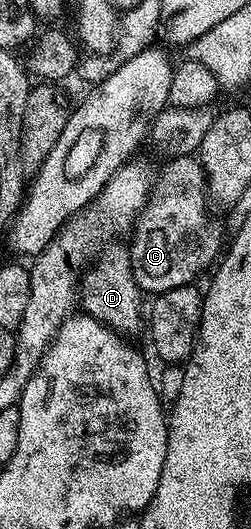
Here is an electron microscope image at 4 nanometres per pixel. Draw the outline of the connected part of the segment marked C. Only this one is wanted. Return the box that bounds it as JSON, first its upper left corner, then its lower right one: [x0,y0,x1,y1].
[129,155,225,296]

